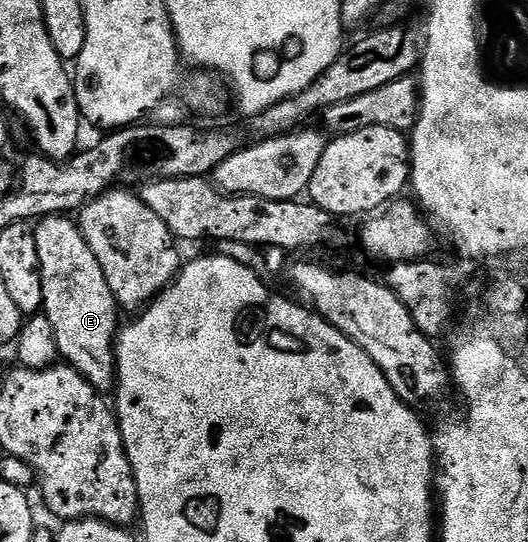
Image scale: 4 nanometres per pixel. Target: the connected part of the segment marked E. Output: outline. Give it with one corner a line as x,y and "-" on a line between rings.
65,215
46,217
36,226
35,247
39,247
43,279
43,316
55,327
60,360
79,371
91,387
98,391
112,390
117,376
115,342
119,332
119,306
111,287
107,287
95,251
87,247
78,222

